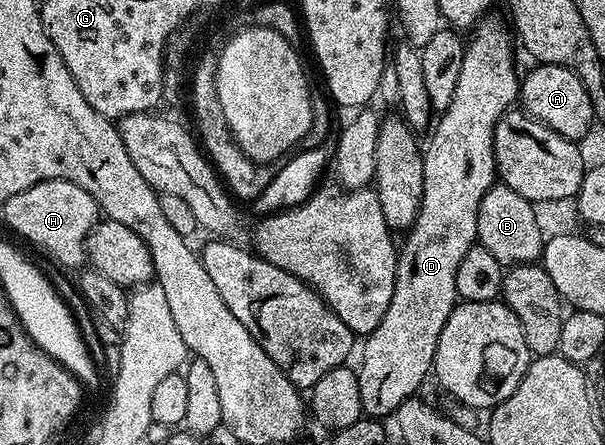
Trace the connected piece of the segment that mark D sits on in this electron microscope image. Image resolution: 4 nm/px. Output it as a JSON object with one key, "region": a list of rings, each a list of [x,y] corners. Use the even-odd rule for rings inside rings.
{"region":[[[486,16],[472,27],[470,34],[473,35],[465,42],[463,65],[459,71],[459,81],[455,83],[455,92],[451,95],[451,104],[440,111],[428,135],[429,143],[424,143],[423,200],[417,219],[404,235],[405,243],[400,243],[399,246],[395,292],[391,296],[391,304],[387,304],[387,312],[383,312],[383,320],[364,339],[361,366],[356,367],[356,372],[361,409],[374,419],[384,419],[384,414],[392,415],[420,391],[417,389],[424,384],[425,377],[430,377],[435,348],[439,344],[439,332],[443,332],[447,316],[451,316],[459,301],[455,288],[455,272],[459,272],[459,260],[463,260],[463,256],[467,256],[467,252],[477,242],[479,204],[483,204],[483,196],[487,196],[487,192],[498,181],[493,137],[501,118],[512,111],[518,101],[521,78],[517,74],[517,62],[513,59],[514,35],[504,17],[493,17]]]}

